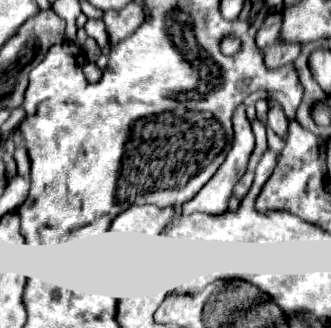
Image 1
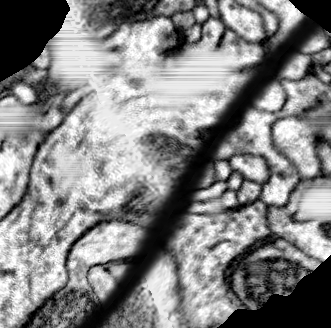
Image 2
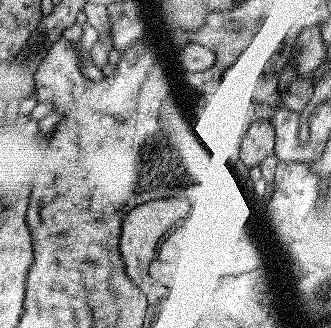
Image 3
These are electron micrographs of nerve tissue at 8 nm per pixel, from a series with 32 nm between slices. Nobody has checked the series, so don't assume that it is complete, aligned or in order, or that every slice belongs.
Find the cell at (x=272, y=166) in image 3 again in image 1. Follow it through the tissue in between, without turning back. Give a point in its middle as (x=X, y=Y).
(x=277, y=121)

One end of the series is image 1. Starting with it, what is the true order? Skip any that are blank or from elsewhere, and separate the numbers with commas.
1, 2, 3

